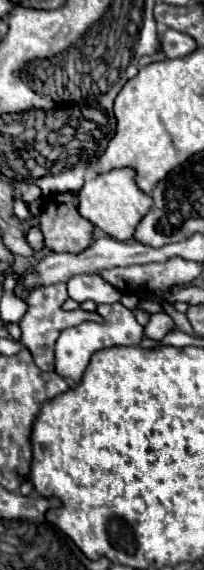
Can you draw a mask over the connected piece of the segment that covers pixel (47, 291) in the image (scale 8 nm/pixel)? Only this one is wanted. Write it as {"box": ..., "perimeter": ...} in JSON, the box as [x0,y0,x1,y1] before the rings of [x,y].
{"box":[19,283,101,372],"perimeter":[[[66,283],[51,284],[51,286],[43,286],[43,288],[35,288],[31,290],[27,302],[27,312],[19,322],[21,328],[21,344],[29,348],[29,352],[33,354],[35,364],[45,370],[51,372],[55,368],[55,358],[53,358],[53,346],[57,336],[61,334],[61,330],[69,328],[69,326],[77,326],[85,320],[95,320],[101,322],[101,316],[95,312],[83,312],[83,310],[73,310],[73,312],[65,312],[62,309],[63,303],[69,298]]]}

